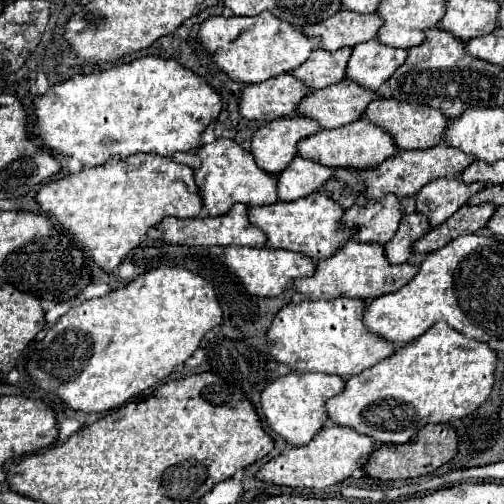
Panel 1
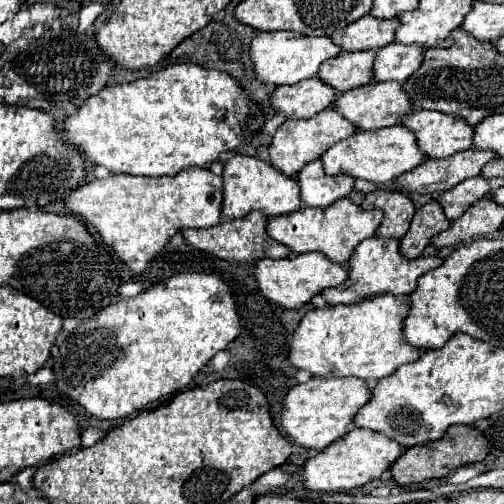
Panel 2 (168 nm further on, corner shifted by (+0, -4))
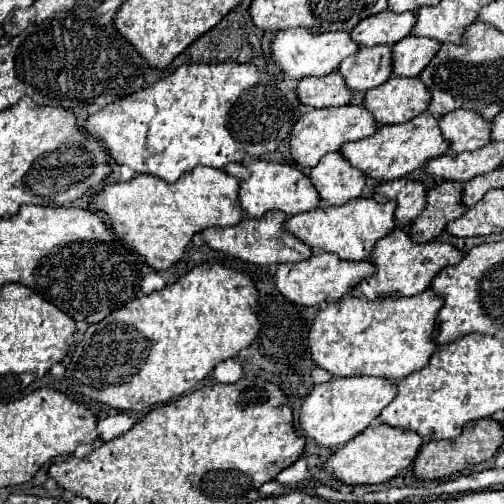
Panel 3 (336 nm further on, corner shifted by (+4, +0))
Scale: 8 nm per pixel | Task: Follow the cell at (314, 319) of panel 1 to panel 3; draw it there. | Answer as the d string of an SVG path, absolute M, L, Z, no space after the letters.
M434 290L410 298L388 296L366 300L348 296L340 302L330 302L326 310L316 314L308 334L312 360L334 376L382 376L402 380L412 372L422 370L438 350L432 332L442 304L444 298Z

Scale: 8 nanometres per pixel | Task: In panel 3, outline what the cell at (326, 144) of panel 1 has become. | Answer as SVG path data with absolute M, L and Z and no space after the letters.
M424 112L406 124L382 126L370 138L344 144L342 154L348 158L348 162L352 166L362 170L368 178L396 180L396 178L402 178L414 170L422 168L426 160L442 156L444 152L448 152L448 148L450 148L450 144L448 144L448 140L444 140L444 136L438 128L438 120L430 112Z

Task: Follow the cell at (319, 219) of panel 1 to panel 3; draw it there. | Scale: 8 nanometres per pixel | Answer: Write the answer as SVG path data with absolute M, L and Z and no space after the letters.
M356 198L342 206L322 204L312 212L302 212L288 218L284 228L302 242L310 244L314 250L334 252L342 260L366 260L370 258L376 242L396 228L396 218L394 218L396 206L398 204L394 204L394 200L380 204L372 198Z

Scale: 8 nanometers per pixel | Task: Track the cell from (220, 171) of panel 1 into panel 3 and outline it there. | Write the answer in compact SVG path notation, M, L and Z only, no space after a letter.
M252 160L248 162L248 170L250 170L250 180L240 182L240 206L246 210L248 216L258 218L272 210L282 210L286 216L294 216L294 214L318 208L322 200L316 194L314 184L310 184L308 176L290 164Z

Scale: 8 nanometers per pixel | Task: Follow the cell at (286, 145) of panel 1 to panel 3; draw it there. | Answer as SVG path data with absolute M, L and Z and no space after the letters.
M340 106L340 108L314 108L310 112L306 112L296 124L294 130L290 134L290 152L292 158L300 164L300 166L316 166L318 160L324 154L330 152L338 152L346 142L356 142L362 138L372 136L376 130L380 128L380 124L376 122L376 118L372 118L372 114L368 112L368 108L364 106Z

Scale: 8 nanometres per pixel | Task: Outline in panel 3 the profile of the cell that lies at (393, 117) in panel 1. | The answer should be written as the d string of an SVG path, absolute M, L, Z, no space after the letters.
M454 110L438 120L442 134L450 140L454 152L472 152L486 146L490 138L492 122L482 118L476 110Z

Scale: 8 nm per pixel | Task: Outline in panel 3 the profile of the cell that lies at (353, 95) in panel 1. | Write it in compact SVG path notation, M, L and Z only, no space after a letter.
M392 76L366 92L366 108L380 124L402 124L426 112L430 92L420 78Z

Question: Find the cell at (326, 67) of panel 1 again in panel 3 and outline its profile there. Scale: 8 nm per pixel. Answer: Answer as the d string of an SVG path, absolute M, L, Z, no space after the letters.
M360 48L354 56L342 62L338 72L346 78L350 90L366 92L370 88L376 88L392 76L392 48Z

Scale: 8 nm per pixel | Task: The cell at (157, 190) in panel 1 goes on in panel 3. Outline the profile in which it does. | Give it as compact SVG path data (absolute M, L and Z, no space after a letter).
M198 166L174 184L146 174L138 174L132 182L110 184L96 198L96 204L110 218L112 232L120 242L142 254L154 270L168 270L182 258L194 234L210 226L234 226L242 220L238 186L240 180L228 172Z

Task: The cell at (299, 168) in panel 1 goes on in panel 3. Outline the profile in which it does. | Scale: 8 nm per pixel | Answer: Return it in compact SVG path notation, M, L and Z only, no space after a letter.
M340 152L326 154L318 166L312 168L310 180L322 200L330 206L340 206L358 198L366 184L366 176L350 166Z

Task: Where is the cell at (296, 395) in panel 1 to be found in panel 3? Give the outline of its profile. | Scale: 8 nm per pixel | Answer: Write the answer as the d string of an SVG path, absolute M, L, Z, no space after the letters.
M358 376L358 378L332 378L330 382L316 384L314 390L304 398L300 412L300 426L308 438L326 448L338 448L364 432L378 414L396 396L396 382L388 378Z

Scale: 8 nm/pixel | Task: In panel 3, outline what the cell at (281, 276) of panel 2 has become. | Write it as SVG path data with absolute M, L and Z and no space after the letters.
M318 252L312 258L296 262L296 264L280 264L278 272L274 274L274 284L294 304L318 306L326 300L340 300L344 294L352 292L358 282L362 282L366 276L372 276L374 272L376 268L370 260L348 262L348 260L340 260L336 254Z

